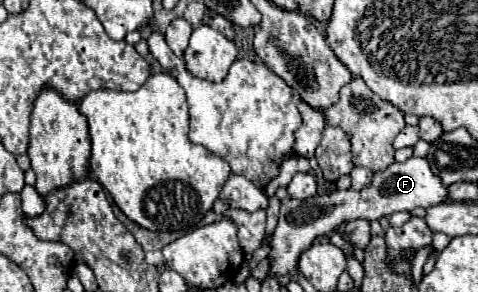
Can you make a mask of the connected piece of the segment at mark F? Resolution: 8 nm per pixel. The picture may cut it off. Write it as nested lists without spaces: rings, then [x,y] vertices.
[[[416,156],[408,158],[402,164],[394,162],[384,172],[374,174],[370,186],[360,192],[350,188],[350,190],[336,190],[336,192],[324,194],[324,196],[312,196],[308,200],[286,198],[286,200],[282,200],[280,220],[274,230],[274,238],[272,238],[270,256],[274,258],[274,262],[272,262],[270,272],[276,276],[284,276],[284,274],[296,270],[300,254],[318,236],[324,236],[324,234],[336,230],[344,222],[358,220],[358,218],[378,220],[382,216],[390,216],[392,212],[400,212],[400,210],[410,212],[418,206],[430,208],[430,206],[442,204],[446,200],[448,200],[448,186],[444,186],[442,180],[438,180],[438,176],[434,176],[426,158],[416,158]]]

